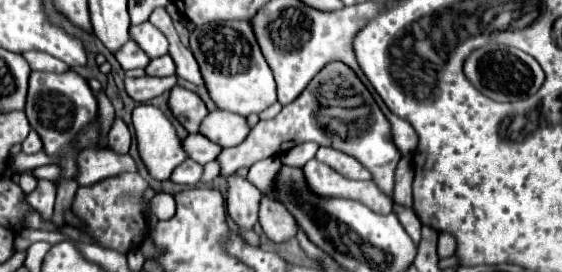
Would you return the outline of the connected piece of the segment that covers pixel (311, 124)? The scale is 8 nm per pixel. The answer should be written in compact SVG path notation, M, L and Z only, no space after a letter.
M333 61L329 63L329 67L325 65L293 103L285 105L275 119L259 121L243 143L239 143L237 147L221 149L221 153L217 155L221 167L219 175L227 177L237 173L239 169L249 169L259 159L281 155L307 141L313 141L321 147L333 147L355 157L369 169L375 185L387 197L393 197L393 175L401 153L391 139L391 125L381 113L369 89L355 75L355 71L341 61Z

